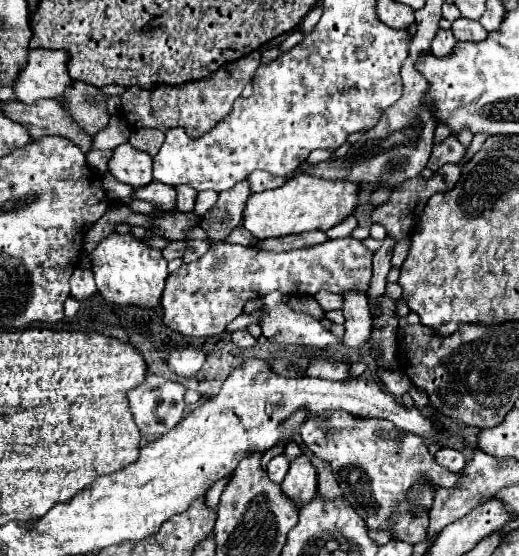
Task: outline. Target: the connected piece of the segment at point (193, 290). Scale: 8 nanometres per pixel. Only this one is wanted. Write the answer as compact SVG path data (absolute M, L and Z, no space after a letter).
M345 237L345 239L329 239L317 247L305 247L285 253L269 253L257 247L243 247L243 245L229 245L223 241L217 241L211 245L211 249L199 257L193 263L183 263L177 271L169 273L165 281L165 289L161 295L161 321L163 325L171 327L173 331L179 331L183 335L191 337L215 337L225 331L225 327L243 311L243 305L249 299L263 297L271 291L281 291L285 295L293 293L309 293L315 295L317 291L325 289L331 293L367 293L369 283L373 277L373 253L357 239Z

